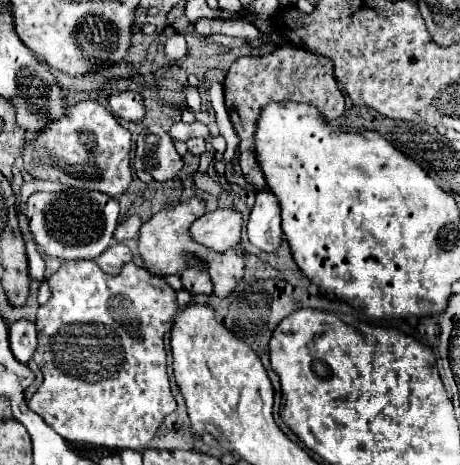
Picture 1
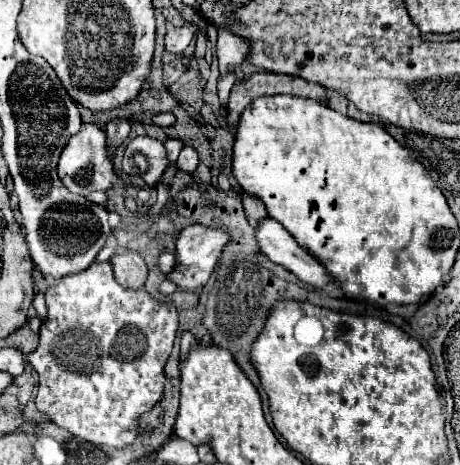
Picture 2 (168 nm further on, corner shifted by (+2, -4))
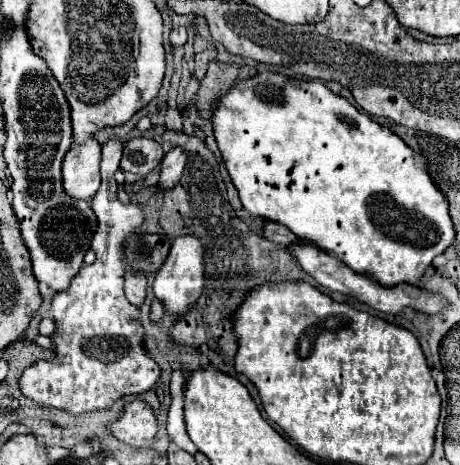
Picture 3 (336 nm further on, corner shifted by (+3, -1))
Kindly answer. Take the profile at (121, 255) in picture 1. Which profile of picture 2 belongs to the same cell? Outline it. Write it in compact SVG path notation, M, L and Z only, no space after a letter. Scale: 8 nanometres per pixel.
M128 250L126 254L118 254L110 258L114 266L114 276L120 286L124 288L142 288L148 278L148 268L142 256L134 250Z

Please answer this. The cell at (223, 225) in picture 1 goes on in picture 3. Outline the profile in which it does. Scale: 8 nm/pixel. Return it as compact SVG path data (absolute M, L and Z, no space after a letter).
M181 235L173 239L169 257L153 281L153 291L157 299L163 301L165 311L183 315L199 299L203 291L203 281L205 281L205 257L201 253L201 241L197 241L197 237L193 235Z

